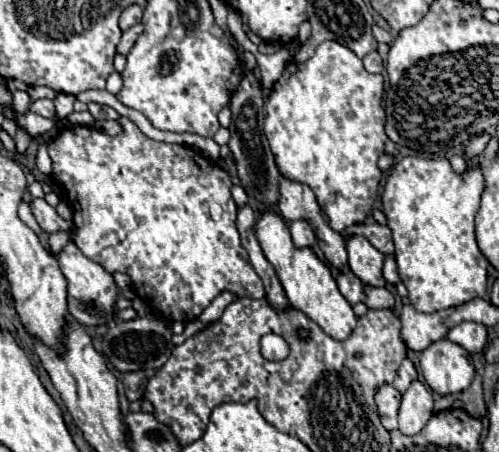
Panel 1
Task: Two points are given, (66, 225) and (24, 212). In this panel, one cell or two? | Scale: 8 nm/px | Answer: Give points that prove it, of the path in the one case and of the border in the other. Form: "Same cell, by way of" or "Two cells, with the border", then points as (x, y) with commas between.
Two cells, with the border (31, 200), (31, 209), (34, 213), (34, 216), (36, 217), (36, 220), (38, 221), (38, 224), (40, 225), (41, 231)

